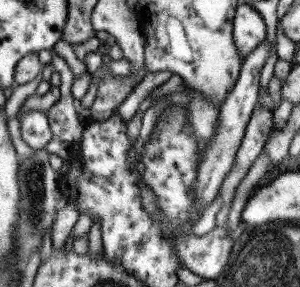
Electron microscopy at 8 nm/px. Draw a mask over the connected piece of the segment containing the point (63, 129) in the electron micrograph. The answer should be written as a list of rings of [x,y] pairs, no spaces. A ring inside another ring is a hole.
[[[53,48],[49,65],[59,73],[60,99],[50,109],[46,109],[46,118],[50,126],[51,138],[56,141],[67,141],[75,144],[81,138],[83,125],[78,121],[76,111],[74,111],[75,100],[70,93],[72,86],[72,72],[66,62],[55,55]]]

